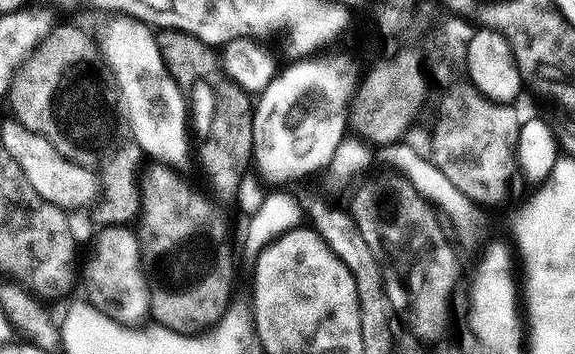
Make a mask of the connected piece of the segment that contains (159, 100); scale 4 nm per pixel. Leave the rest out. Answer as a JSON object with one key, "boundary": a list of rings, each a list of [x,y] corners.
{"boundary":[[[119,16],[112,20],[106,27],[106,35],[100,39],[100,50],[103,59],[112,69],[114,79],[119,89],[119,102],[123,112],[126,111],[126,119],[130,125],[133,142],[140,145],[143,154],[152,157],[159,166],[169,167],[174,171],[181,171],[192,159],[192,141],[190,138],[190,122],[188,112],[188,101],[185,92],[172,78],[170,70],[164,65],[163,57],[160,56],[160,49],[157,36],[153,28],[147,26],[129,16]]]}

